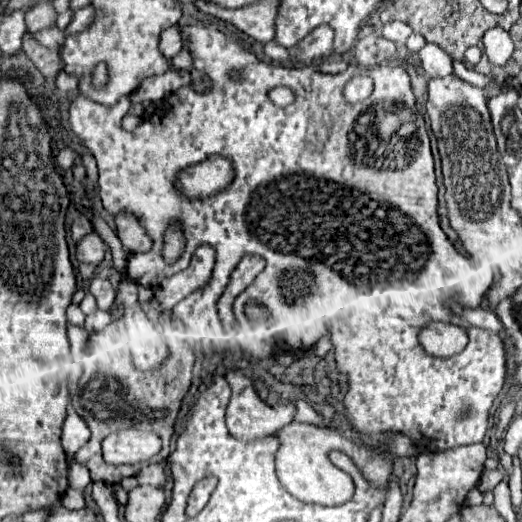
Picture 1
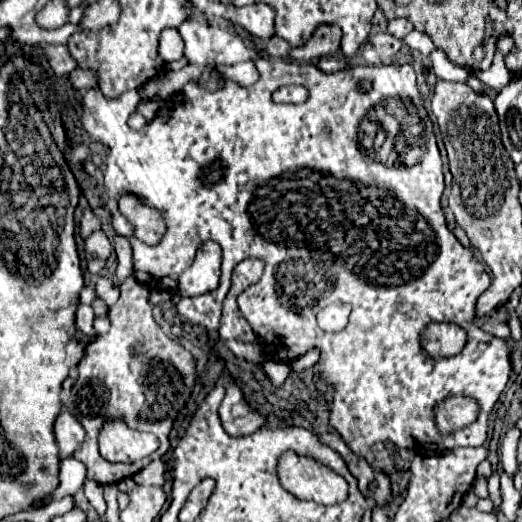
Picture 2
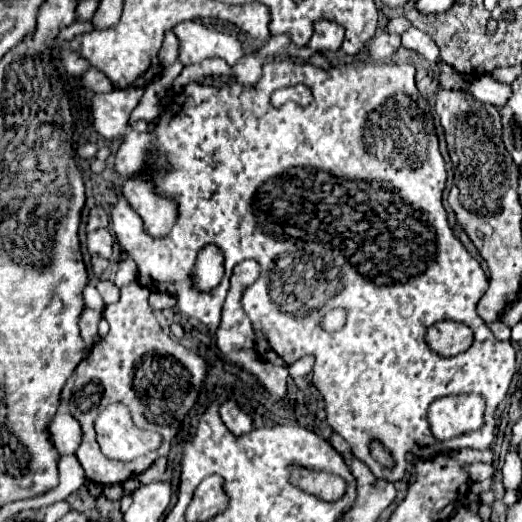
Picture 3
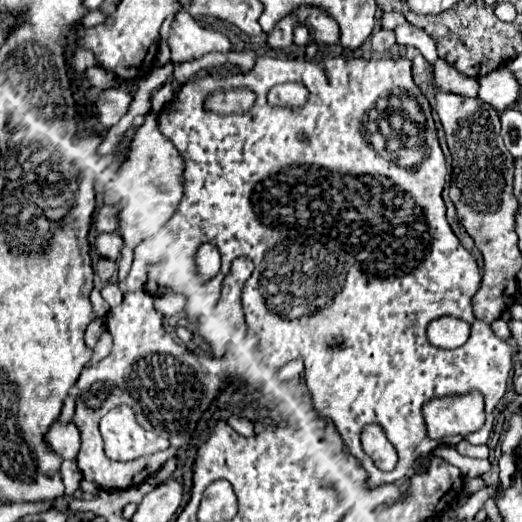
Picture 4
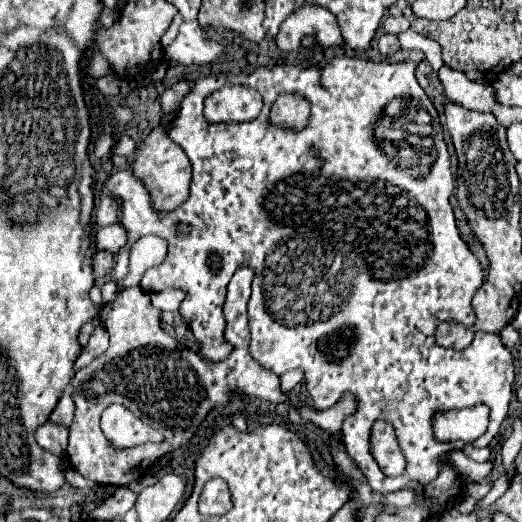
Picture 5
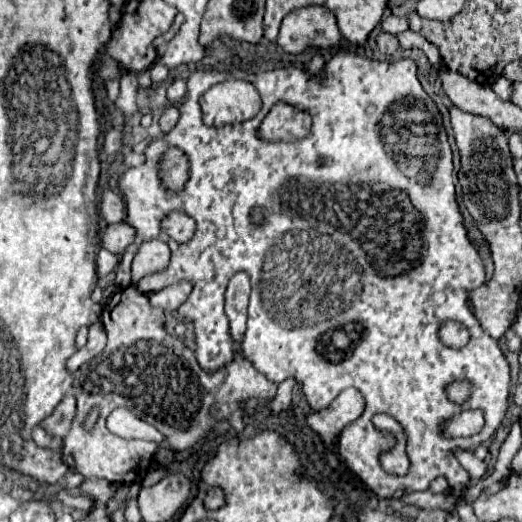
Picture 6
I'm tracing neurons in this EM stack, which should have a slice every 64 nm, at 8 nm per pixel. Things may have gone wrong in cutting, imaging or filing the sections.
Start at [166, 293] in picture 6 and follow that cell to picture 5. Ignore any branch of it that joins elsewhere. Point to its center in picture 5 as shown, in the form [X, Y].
[168, 300]

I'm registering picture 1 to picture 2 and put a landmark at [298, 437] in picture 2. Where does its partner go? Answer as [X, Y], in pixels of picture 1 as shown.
[303, 435]

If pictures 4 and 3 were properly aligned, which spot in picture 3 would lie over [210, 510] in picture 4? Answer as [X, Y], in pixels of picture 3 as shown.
[206, 506]

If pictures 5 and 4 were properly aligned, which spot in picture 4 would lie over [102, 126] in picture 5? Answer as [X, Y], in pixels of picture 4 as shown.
[98, 122]

